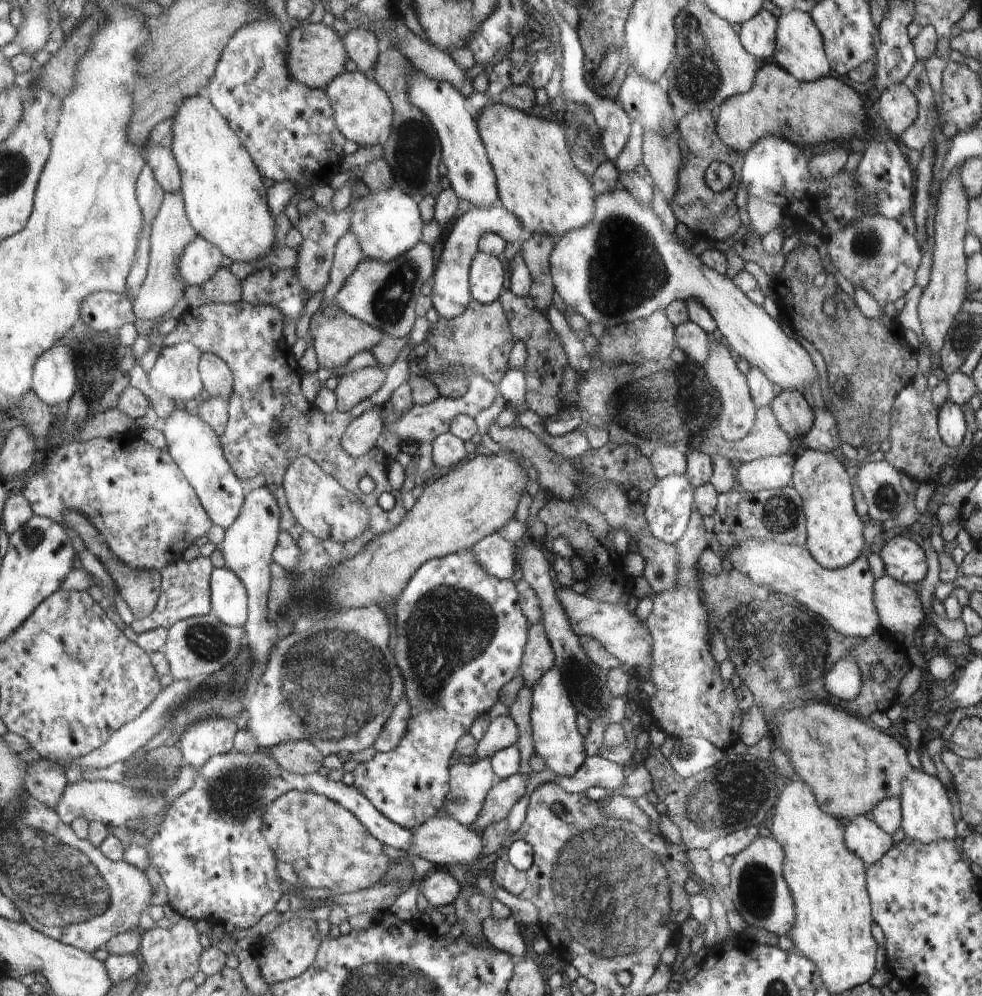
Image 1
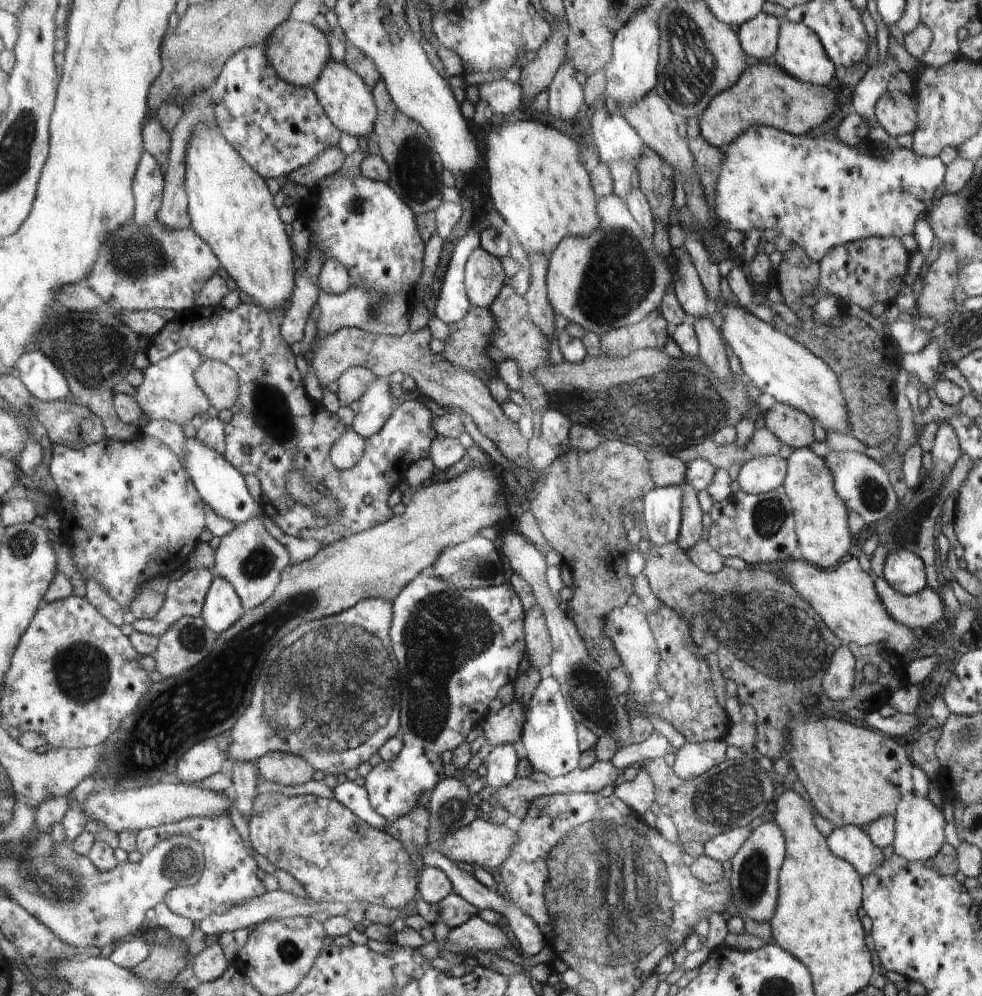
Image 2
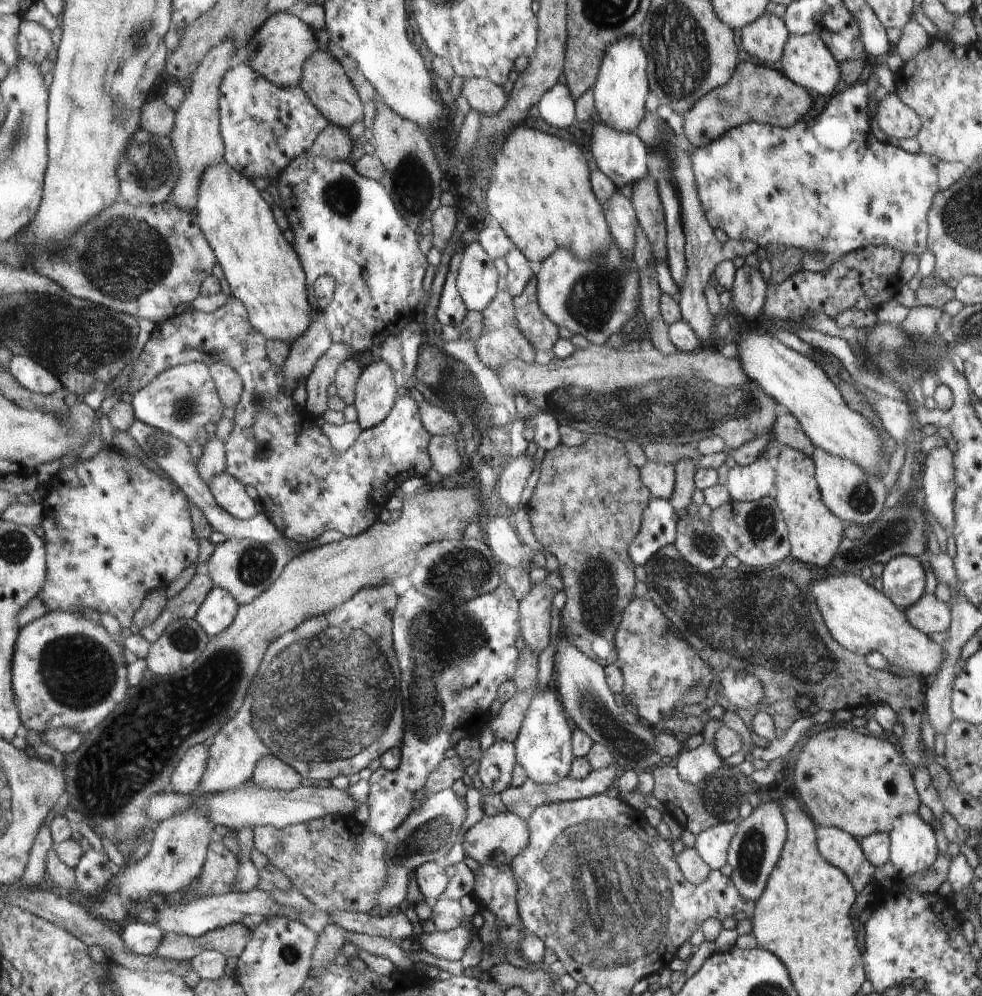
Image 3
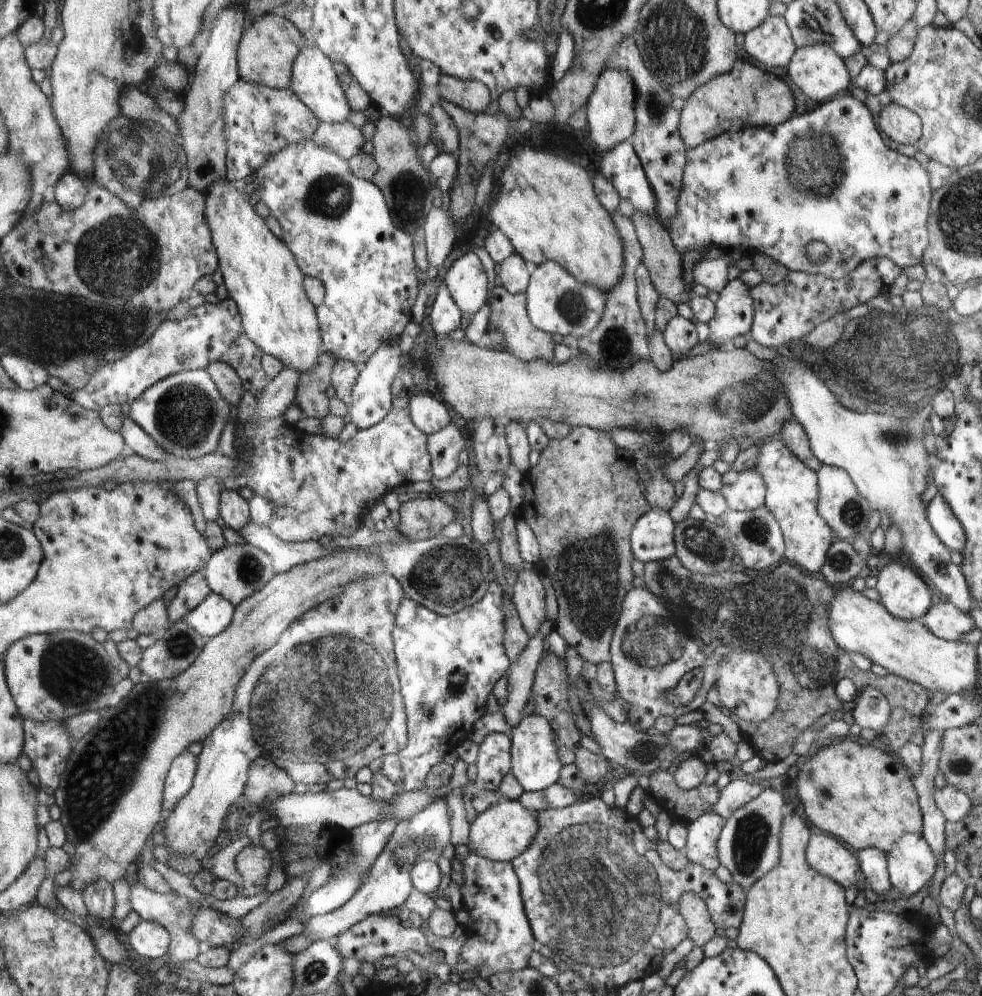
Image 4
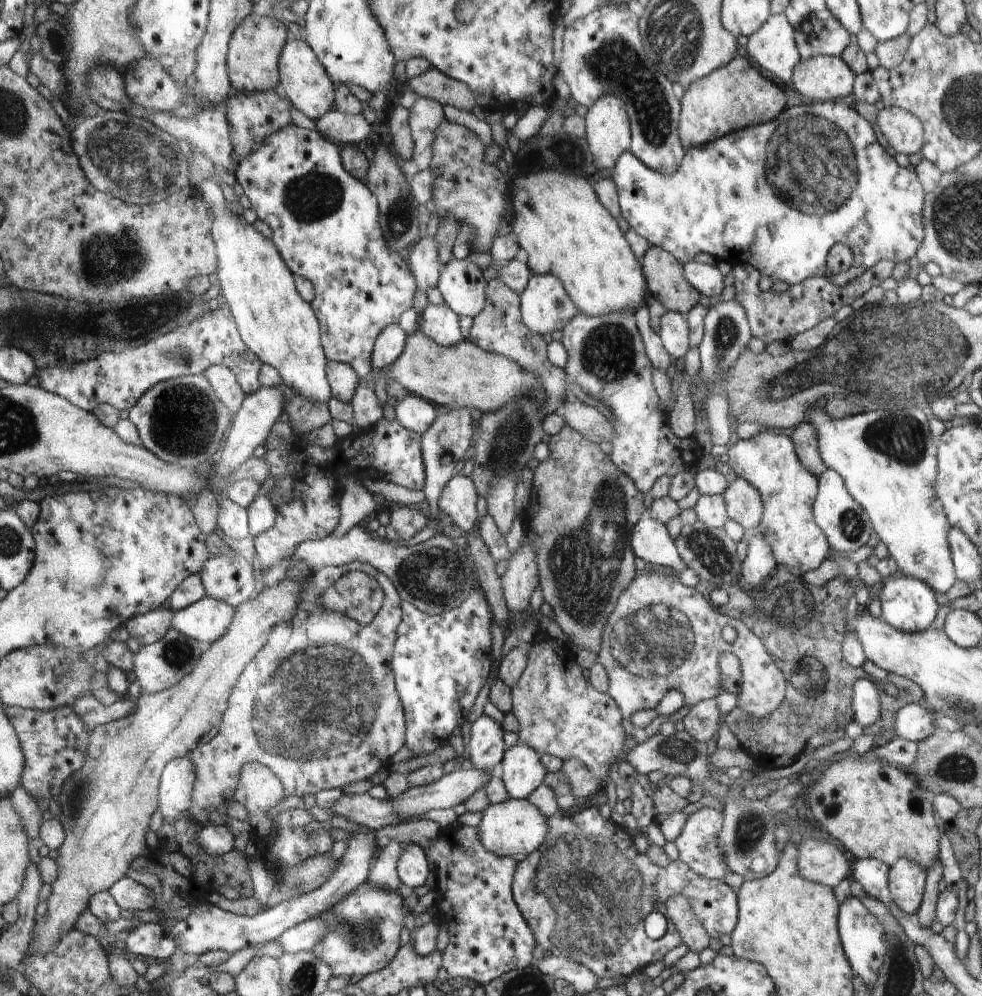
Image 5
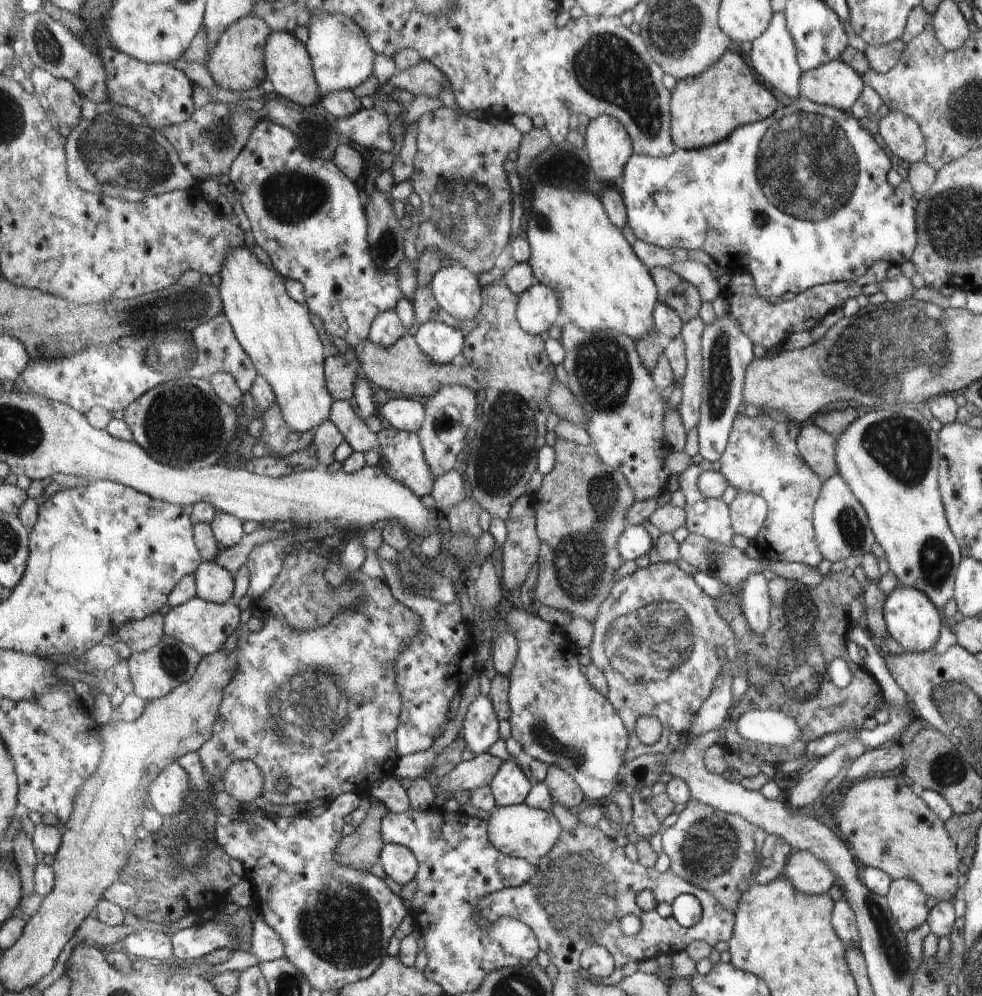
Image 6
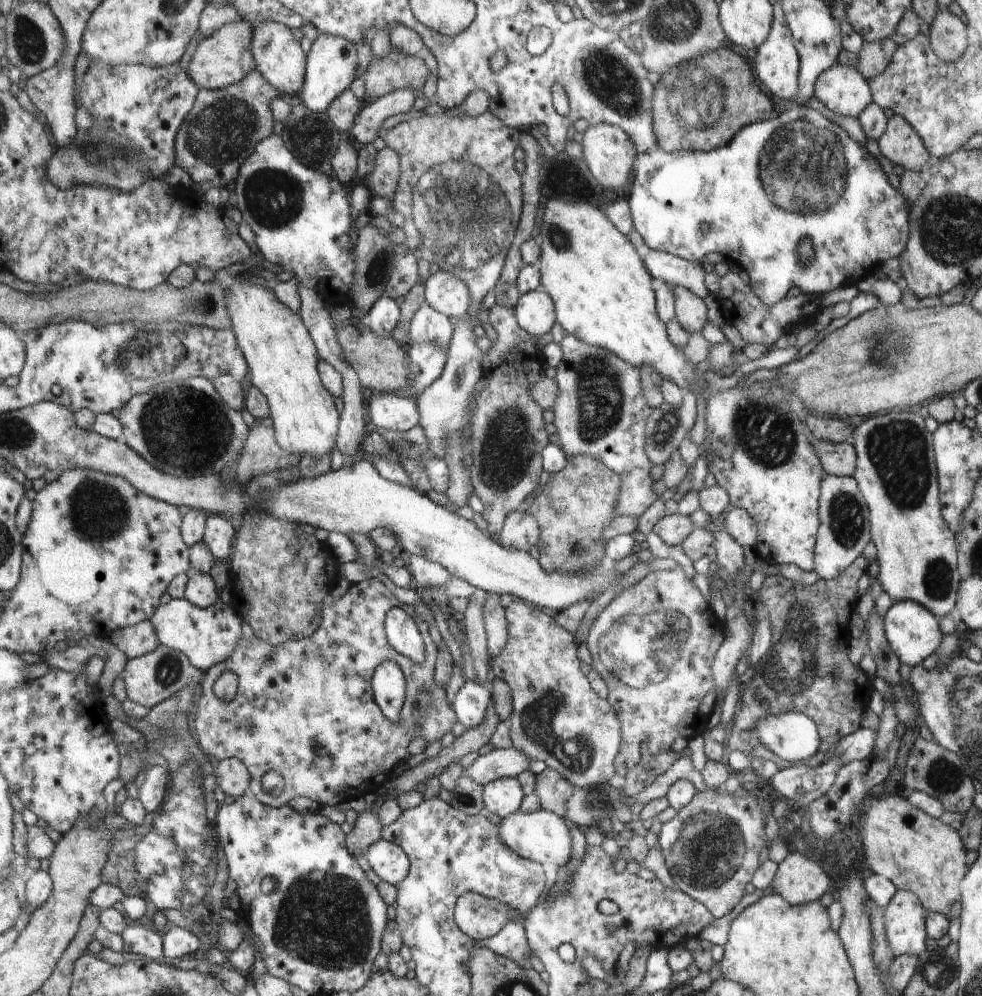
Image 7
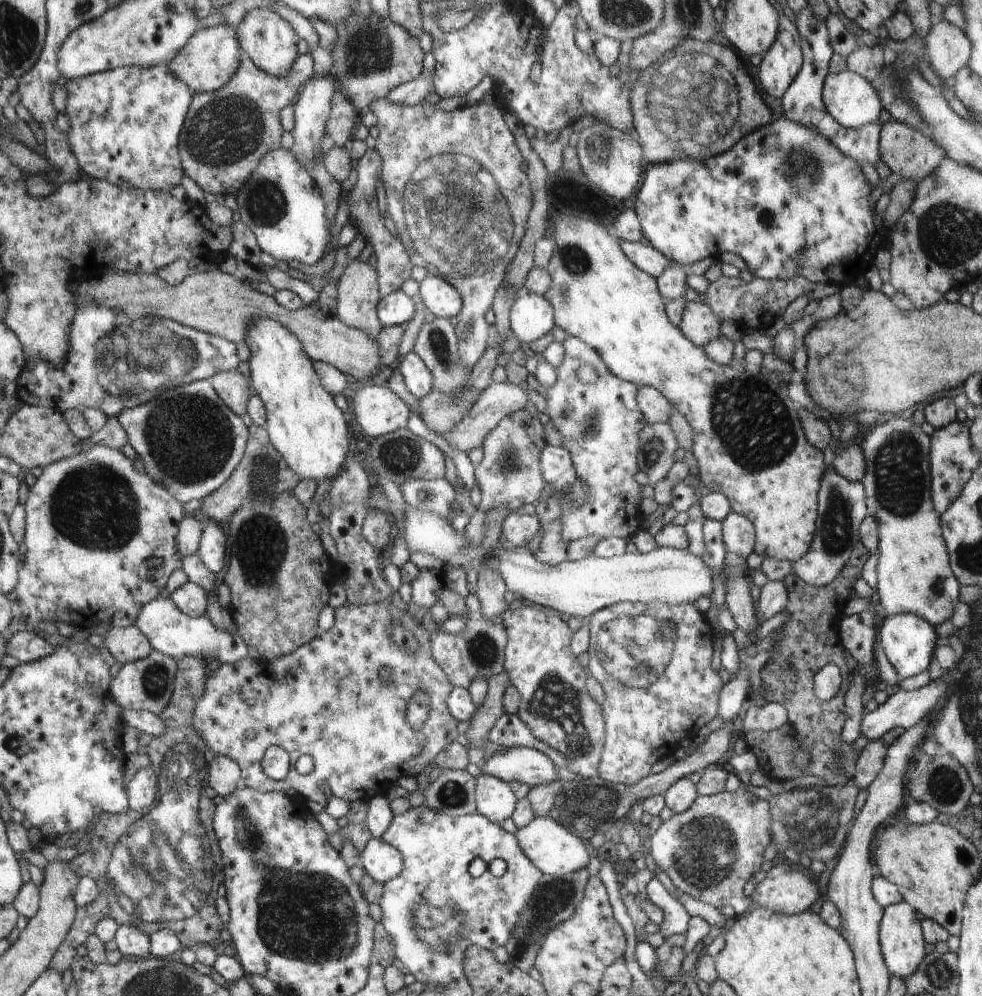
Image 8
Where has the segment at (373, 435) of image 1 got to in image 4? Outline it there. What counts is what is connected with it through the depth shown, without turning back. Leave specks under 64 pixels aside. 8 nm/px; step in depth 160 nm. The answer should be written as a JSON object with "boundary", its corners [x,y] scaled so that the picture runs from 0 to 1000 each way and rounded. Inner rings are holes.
{"boundary":[[[397,341],[397,343],[385,350],[380,355],[379,360],[372,363],[372,367],[366,373],[365,380],[359,388],[355,415],[357,425],[362,426],[366,432],[373,432],[378,428],[384,427],[385,424],[391,422],[399,414],[397,412],[397,406],[400,406],[397,388],[399,388],[399,382],[405,376],[407,349],[395,349],[395,346],[405,345],[403,345],[403,341]]]}

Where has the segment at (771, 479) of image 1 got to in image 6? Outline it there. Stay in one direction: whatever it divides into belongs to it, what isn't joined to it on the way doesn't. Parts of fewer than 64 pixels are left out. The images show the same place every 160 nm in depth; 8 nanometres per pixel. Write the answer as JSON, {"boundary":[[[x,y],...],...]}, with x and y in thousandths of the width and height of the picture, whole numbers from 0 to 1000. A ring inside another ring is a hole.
{"boundary":[[[753,493],[742,507],[742,514],[746,534],[761,540],[762,543],[768,543],[774,536],[774,530],[779,527],[782,508],[776,498]]]}

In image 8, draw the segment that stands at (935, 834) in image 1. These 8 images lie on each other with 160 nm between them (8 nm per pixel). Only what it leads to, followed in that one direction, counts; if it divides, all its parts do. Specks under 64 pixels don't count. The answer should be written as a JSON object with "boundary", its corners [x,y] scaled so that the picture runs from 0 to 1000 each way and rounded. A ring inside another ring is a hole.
{"boundary":[[[923,904],[904,909],[900,913],[900,924],[897,925],[896,943],[900,963],[908,979],[922,984],[933,976],[935,969],[941,964],[941,941],[937,932],[937,924]]]}

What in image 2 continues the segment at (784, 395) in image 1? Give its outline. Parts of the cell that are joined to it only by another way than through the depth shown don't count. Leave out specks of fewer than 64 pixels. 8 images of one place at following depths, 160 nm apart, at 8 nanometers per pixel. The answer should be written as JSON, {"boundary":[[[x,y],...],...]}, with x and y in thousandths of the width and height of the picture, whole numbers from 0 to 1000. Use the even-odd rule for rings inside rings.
{"boundary":[[[790,403],[779,414],[779,429],[798,446],[814,451],[829,444],[828,422],[819,413]]]}

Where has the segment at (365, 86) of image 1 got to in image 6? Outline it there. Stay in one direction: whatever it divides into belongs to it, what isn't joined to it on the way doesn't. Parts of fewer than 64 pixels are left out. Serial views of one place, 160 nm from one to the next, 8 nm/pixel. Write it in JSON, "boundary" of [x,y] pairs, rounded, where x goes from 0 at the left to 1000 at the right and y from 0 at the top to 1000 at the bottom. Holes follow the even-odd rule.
{"boundary":[[[275,32],[270,45],[271,79],[278,84],[279,91],[296,105],[316,106],[324,100],[324,85],[320,80],[319,64],[314,48],[301,39],[299,33]]]}

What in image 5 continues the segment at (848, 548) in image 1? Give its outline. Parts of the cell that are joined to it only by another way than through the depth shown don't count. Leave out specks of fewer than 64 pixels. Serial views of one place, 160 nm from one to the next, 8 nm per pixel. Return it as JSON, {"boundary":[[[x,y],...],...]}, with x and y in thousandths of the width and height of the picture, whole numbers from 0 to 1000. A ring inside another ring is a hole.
{"boundary":[[[776,431],[772,437],[758,442],[756,439],[741,450],[737,462],[752,479],[766,485],[778,501],[779,514],[776,532],[790,556],[791,566],[817,576],[832,571],[843,558],[845,547],[828,519],[828,506],[833,482],[809,456],[807,441]]]}

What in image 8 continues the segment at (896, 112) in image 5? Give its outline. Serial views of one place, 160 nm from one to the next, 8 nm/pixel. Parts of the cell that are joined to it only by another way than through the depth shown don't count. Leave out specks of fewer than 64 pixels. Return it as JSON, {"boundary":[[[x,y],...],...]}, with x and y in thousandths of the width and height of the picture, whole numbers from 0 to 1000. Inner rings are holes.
{"boundary":[[[907,119],[897,126],[896,154],[897,161],[906,169],[907,173],[916,175],[919,179],[929,179],[932,183],[946,177],[964,157],[963,152],[947,138],[912,119]]]}

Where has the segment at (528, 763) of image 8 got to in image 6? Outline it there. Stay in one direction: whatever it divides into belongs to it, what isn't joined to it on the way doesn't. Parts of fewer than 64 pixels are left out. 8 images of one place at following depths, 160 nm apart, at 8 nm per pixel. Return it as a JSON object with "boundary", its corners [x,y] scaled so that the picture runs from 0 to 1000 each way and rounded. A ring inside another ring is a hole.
{"boundary":[[[498,756],[489,757],[477,765],[469,764],[460,772],[458,777],[454,777],[448,783],[445,791],[442,792],[443,798],[450,793],[460,799],[464,793],[479,794],[498,789],[511,767],[513,764],[500,759]]]}

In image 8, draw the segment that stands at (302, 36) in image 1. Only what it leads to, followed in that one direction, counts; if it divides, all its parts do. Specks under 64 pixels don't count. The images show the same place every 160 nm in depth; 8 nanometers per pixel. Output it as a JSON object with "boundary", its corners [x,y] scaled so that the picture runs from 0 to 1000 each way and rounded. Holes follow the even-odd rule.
{"boundary":[[[232,22],[224,23],[219,27],[203,29],[173,66],[198,93],[217,93],[228,88],[239,77],[245,64],[245,49],[240,27]]]}

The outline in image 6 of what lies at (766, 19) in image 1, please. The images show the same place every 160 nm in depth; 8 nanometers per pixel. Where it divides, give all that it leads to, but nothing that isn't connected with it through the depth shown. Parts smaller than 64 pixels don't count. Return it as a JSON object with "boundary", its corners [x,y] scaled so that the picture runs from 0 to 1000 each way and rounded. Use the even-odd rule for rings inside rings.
{"boundary":[[[787,12],[783,29],[775,37],[766,42],[764,52],[766,67],[776,76],[776,81],[784,87],[793,90],[804,98],[816,96],[816,76],[817,72],[813,66],[809,42],[800,27],[800,20],[797,13]]]}

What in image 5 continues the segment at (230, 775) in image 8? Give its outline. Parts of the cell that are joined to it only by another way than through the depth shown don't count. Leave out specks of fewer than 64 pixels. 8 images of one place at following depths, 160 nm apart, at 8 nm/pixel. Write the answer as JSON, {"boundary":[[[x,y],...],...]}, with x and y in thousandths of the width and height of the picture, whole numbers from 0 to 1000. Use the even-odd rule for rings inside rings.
{"boundary":[[[254,765],[246,772],[238,803],[244,805],[257,821],[267,821],[277,809],[285,806],[290,797],[288,785],[274,770]]]}

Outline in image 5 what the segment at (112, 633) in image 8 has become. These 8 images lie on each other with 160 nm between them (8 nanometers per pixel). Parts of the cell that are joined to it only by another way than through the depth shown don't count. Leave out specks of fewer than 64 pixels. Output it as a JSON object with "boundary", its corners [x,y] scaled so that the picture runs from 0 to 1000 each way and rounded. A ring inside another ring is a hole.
{"boundary":[[[160,610],[151,616],[136,619],[128,630],[133,641],[141,642],[146,649],[165,643],[177,629],[179,614],[175,610]]]}

